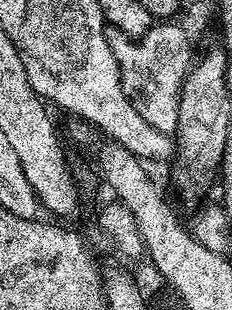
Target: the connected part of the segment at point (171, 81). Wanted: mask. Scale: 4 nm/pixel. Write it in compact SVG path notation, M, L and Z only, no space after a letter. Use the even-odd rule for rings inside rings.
M170 24L151 25L143 38L132 39L113 28L107 29L105 36L121 70L123 92L134 105L135 111L152 128L173 135L178 119L178 96L182 92L186 71L192 65L192 57L190 42L186 39L187 31L166 25Z

